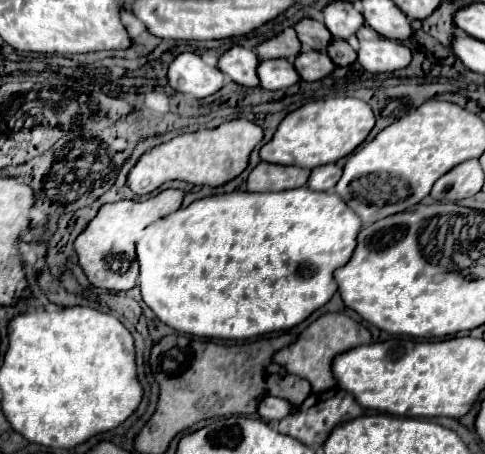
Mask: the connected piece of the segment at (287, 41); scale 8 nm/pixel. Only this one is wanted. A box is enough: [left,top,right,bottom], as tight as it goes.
[256,29,302,59]

